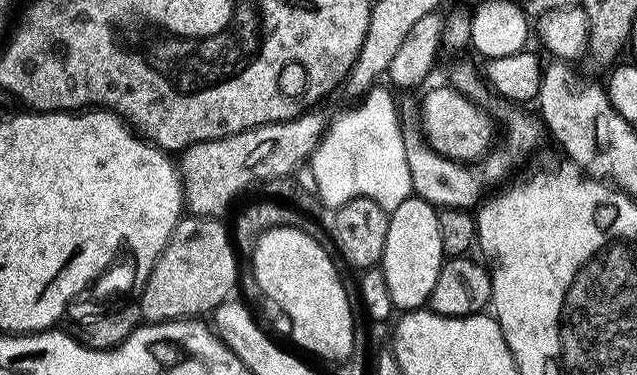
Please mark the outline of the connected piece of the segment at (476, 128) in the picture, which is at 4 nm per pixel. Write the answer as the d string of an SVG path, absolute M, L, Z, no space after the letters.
M452 87L431 90L425 102L419 105L419 120L428 148L447 160L480 162L490 152L489 144L493 141L493 121L481 108L478 102L469 100Z

